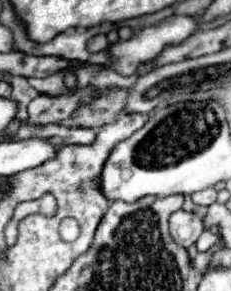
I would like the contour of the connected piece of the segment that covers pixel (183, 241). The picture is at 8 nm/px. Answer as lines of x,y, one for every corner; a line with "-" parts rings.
177,210
169,218
169,228
171,228
171,238
181,248
189,248
201,236
201,232
203,232
203,220
197,214
193,214
193,212

